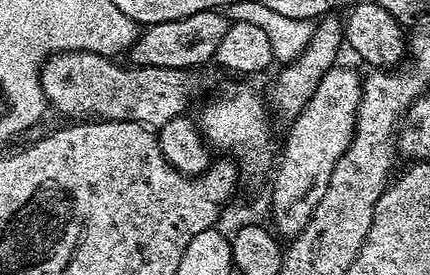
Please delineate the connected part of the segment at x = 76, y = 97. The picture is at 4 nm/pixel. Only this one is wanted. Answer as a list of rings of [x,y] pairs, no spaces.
[[[64,51],[63,53],[51,53],[42,64],[42,74],[40,75],[40,83],[42,84],[42,96],[47,102],[50,101],[62,113],[68,113],[72,119],[97,119],[99,121],[131,121],[132,123],[140,123],[147,127],[157,127],[168,123],[172,119],[187,112],[186,104],[193,97],[198,97],[202,93],[202,77],[198,69],[165,69],[164,67],[152,67],[151,65],[135,65],[133,63],[125,63],[126,65],[117,65],[114,57],[105,57],[99,53],[92,51]]]

